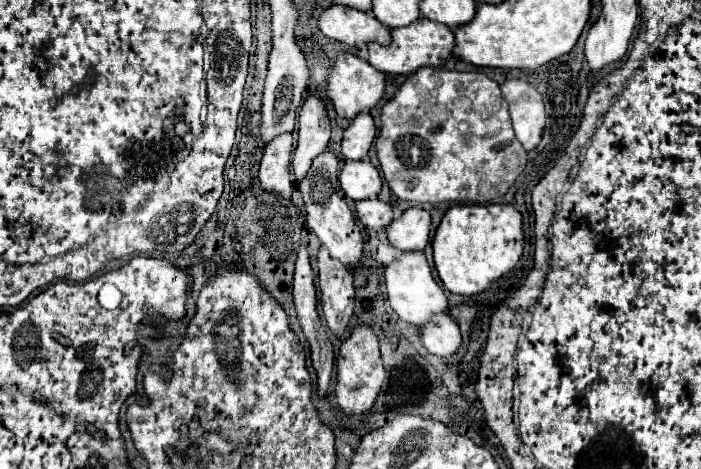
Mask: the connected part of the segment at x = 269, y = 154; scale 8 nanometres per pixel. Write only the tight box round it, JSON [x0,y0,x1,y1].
[258,133,292,197]

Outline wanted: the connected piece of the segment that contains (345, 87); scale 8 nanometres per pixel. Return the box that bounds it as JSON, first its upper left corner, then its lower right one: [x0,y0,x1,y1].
[326,53,386,119]

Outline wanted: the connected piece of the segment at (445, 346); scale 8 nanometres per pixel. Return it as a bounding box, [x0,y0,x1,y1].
[420,313,462,357]

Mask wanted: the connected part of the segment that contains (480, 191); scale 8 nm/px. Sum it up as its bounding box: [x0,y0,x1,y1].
[376,67,526,205]

